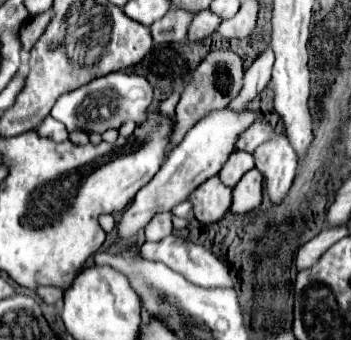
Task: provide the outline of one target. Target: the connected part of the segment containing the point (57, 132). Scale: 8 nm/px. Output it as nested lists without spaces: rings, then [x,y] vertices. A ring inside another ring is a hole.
[[[47,116],[47,118],[39,124],[39,134],[41,134],[41,136],[47,136],[47,138],[51,138],[51,140],[55,140],[55,142],[67,140],[67,128],[65,128],[61,122],[53,120],[51,116]]]

